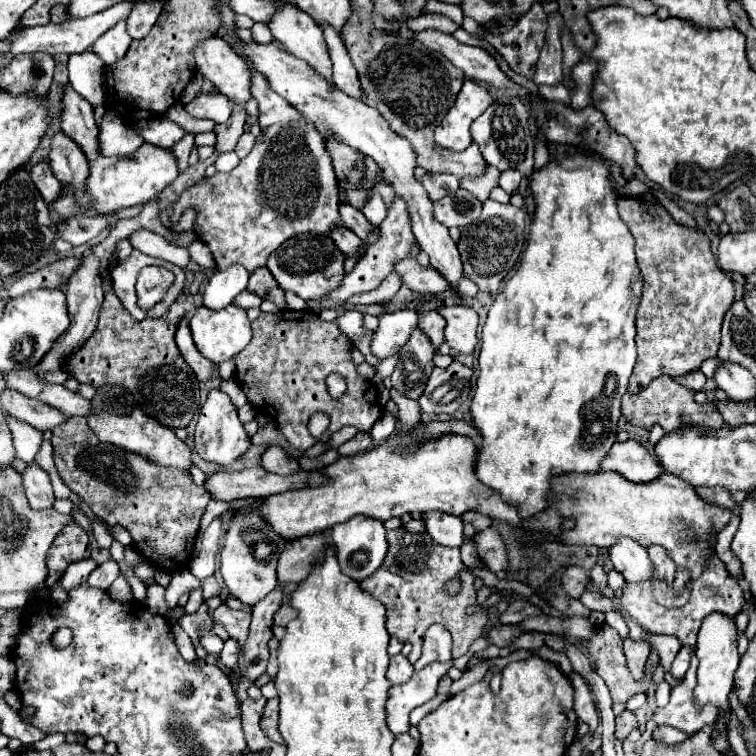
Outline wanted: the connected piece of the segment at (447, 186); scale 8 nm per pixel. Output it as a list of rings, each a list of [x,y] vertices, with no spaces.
[[[427,173],[421,183],[433,201],[453,193],[459,187],[459,179],[449,173]]]

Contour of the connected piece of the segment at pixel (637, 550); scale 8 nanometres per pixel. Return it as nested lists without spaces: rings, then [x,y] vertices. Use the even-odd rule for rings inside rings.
[[[619,539],[607,549],[609,559],[615,569],[625,577],[625,581],[645,581],[651,575],[651,561],[647,549],[639,547],[633,539]]]

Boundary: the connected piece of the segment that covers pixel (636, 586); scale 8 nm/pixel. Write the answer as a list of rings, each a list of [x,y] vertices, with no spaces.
[[[711,531],[709,539],[712,555],[703,571],[703,575],[697,581],[691,581],[691,599],[689,599],[687,605],[683,605],[681,609],[663,609],[663,607],[659,607],[652,595],[653,579],[644,583],[624,582],[623,589],[621,589],[623,593],[619,597],[619,609],[621,609],[621,613],[629,615],[633,621],[637,621],[649,633],[675,635],[681,641],[681,645],[685,645],[685,647],[695,647],[695,637],[697,637],[697,631],[701,627],[701,621],[709,613],[719,611],[719,613],[723,613],[727,617],[735,617],[743,609],[745,597],[743,597],[741,587],[739,587],[739,581],[729,575],[729,571],[725,569],[725,563],[714,554],[717,531]]]

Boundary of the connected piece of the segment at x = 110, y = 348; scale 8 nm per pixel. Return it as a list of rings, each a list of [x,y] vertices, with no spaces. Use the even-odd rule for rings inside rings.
[[[105,283],[105,301],[101,305],[99,325],[87,343],[71,355],[65,369],[79,383],[89,383],[93,387],[121,385],[125,387],[145,415],[155,417],[161,425],[169,429],[183,429],[191,423],[195,409],[200,401],[200,389],[193,371],[185,365],[177,345],[175,329],[183,315],[189,315],[191,309],[199,307],[201,295],[179,295],[179,299],[169,307],[161,319],[143,319],[135,321],[127,315],[127,309]]]

